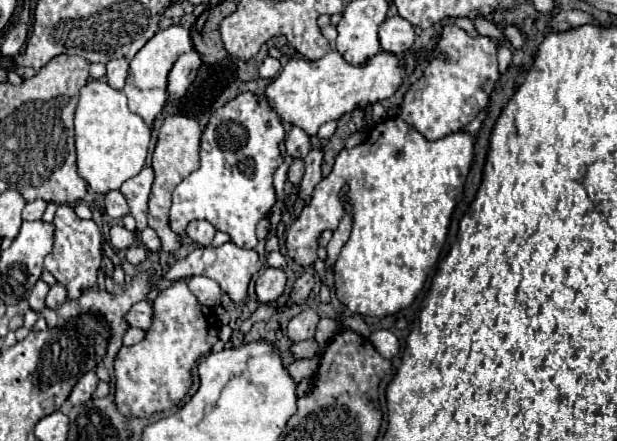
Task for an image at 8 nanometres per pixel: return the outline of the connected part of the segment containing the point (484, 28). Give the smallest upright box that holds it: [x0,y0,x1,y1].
[475,17,505,41]

